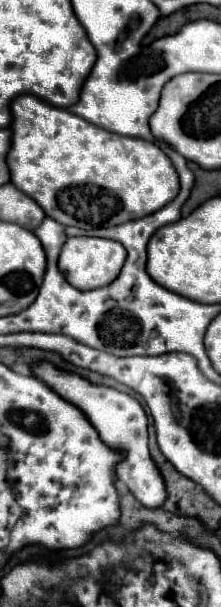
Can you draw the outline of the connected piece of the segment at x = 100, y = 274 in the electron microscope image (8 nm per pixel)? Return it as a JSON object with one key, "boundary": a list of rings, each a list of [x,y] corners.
{"boundary":[[[76,236],[68,238],[60,258],[58,258],[58,268],[62,276],[78,290],[94,290],[110,284],[122,270],[126,260],[126,248],[122,248],[116,240],[106,240],[106,238],[92,238],[92,236]]]}

